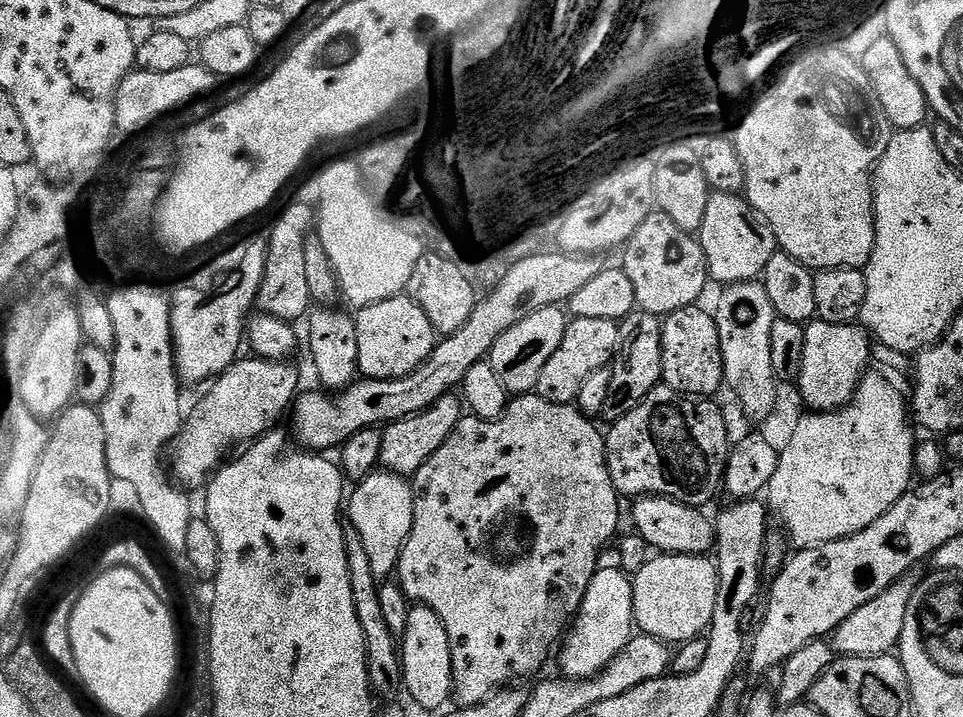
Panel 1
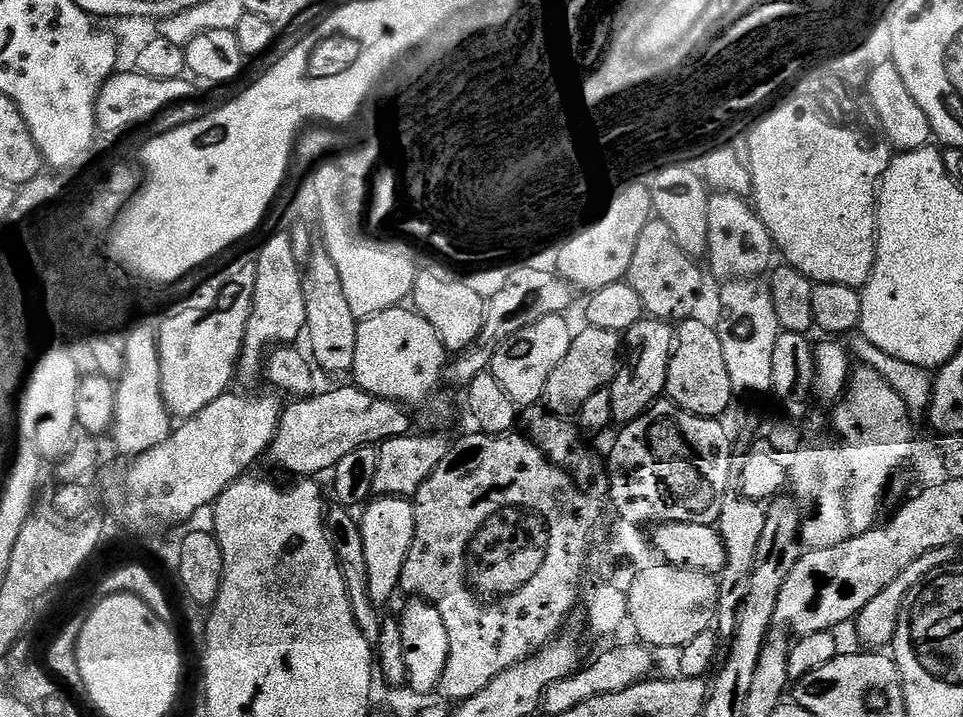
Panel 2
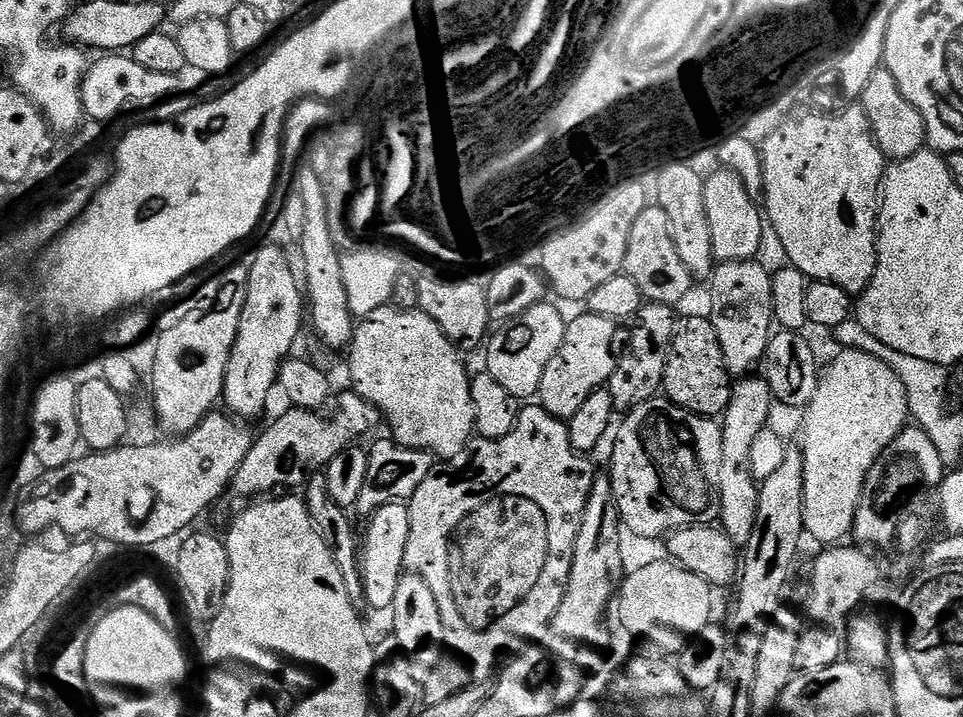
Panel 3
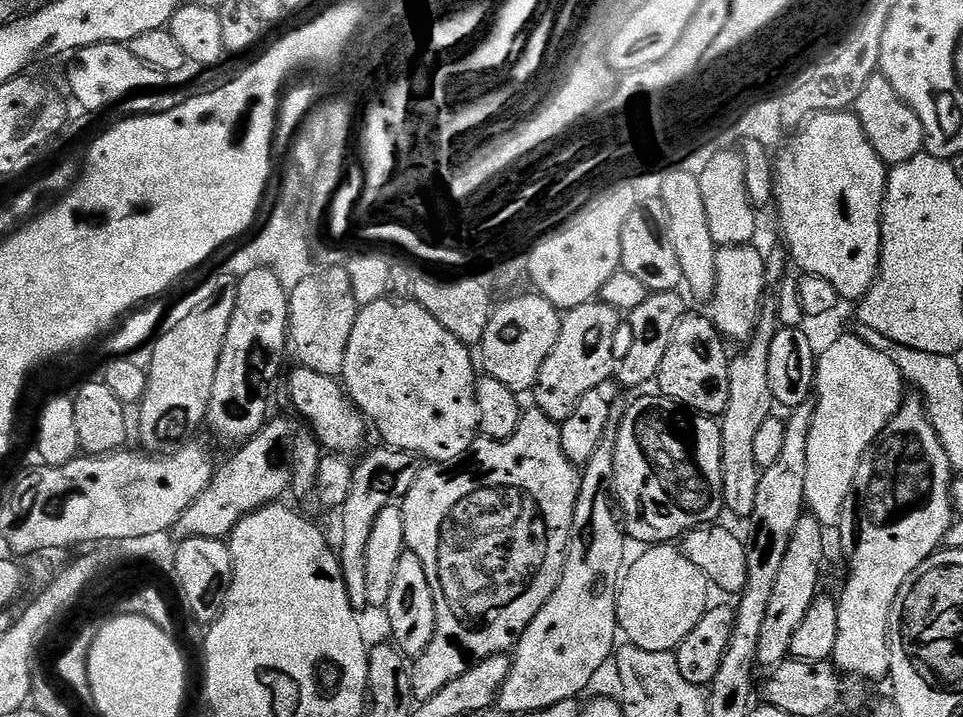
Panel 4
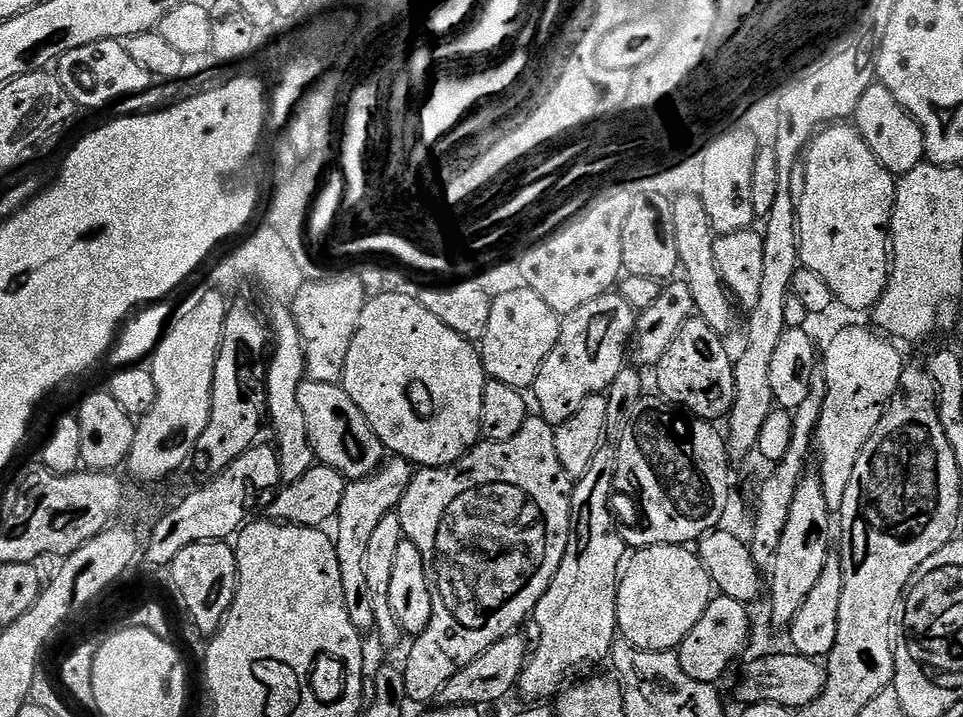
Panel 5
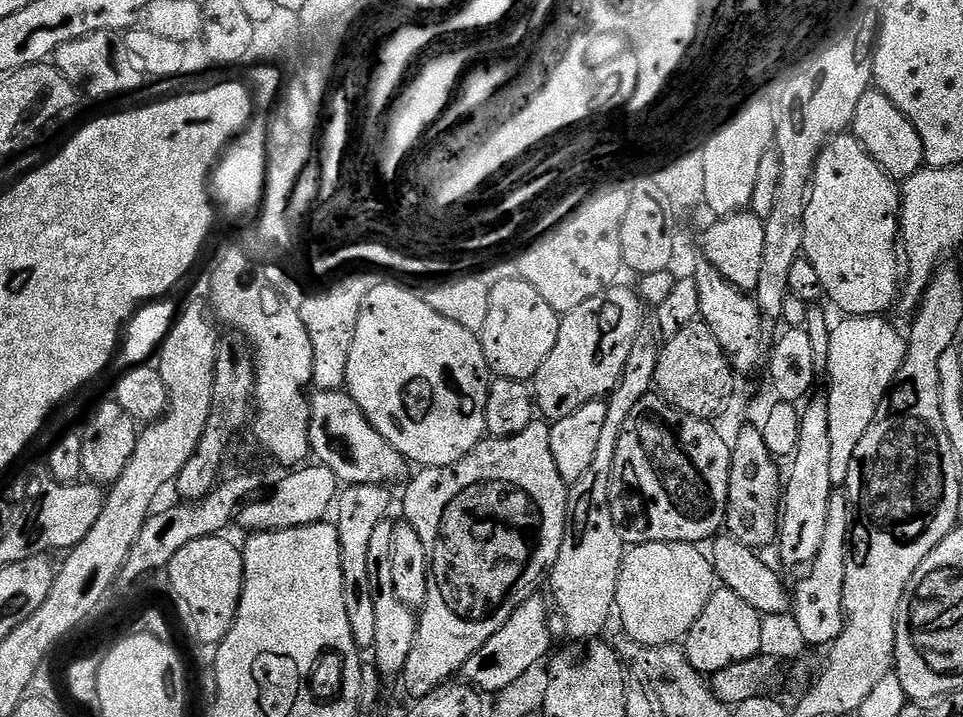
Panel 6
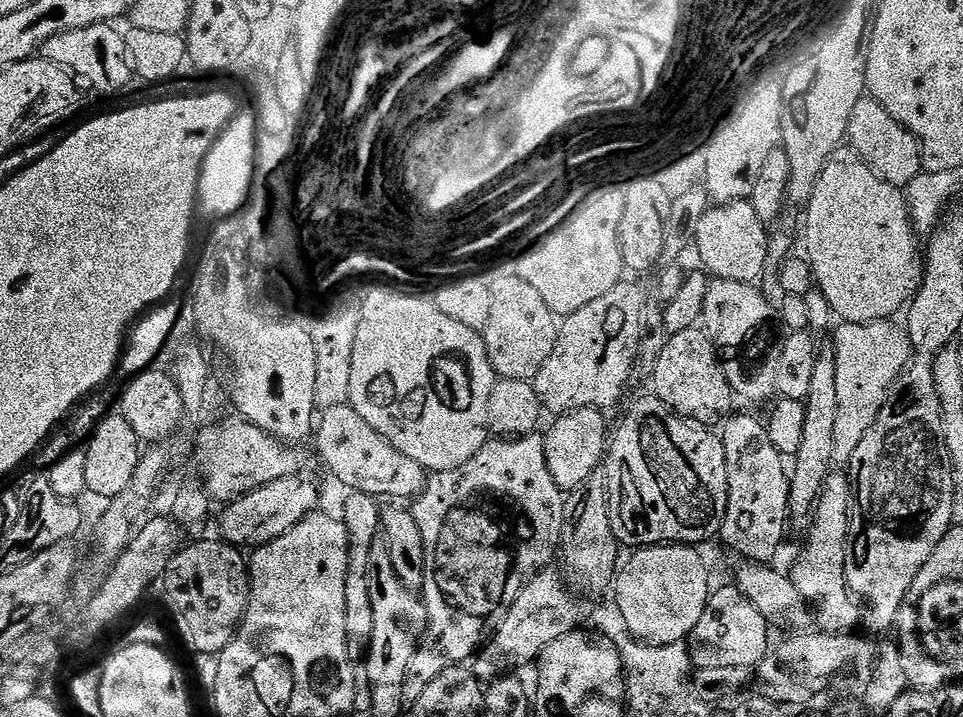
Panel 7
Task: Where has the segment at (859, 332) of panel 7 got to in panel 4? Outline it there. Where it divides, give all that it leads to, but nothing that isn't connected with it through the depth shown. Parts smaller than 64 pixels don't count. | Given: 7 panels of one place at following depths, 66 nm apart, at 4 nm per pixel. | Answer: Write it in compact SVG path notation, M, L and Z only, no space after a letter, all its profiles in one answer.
M843 334L838 338L838 342L831 346L830 350L826 350L818 356L816 362L816 386L814 389L814 403L816 409L814 410L814 418L810 426L810 438L806 442L806 494L804 495L804 502L807 511L815 516L818 523L823 526L839 525L840 515L844 512L844 507L848 505L848 498L852 495L852 487L854 486L854 478L858 474L858 466L862 462L862 458L868 453L868 449L879 440L880 435L886 430L886 426L894 418L894 414L898 414L898 410L902 407L906 399L906 383L904 376L899 372L898 366L894 364L891 358L876 350L873 346L868 346L866 342L855 334Z

